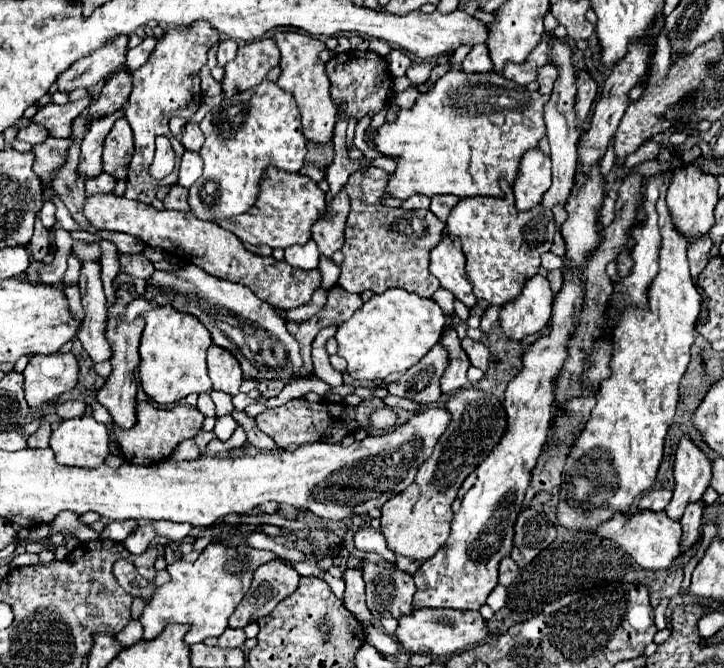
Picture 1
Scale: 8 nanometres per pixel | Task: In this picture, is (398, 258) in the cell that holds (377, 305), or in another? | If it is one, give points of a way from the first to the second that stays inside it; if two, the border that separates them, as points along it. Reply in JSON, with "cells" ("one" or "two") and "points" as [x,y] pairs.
{"cells":"two","points":[[374,295],[383,294],[386,290],[391,290],[392,288],[403,288],[406,292],[418,294],[422,298],[432,299]]}

